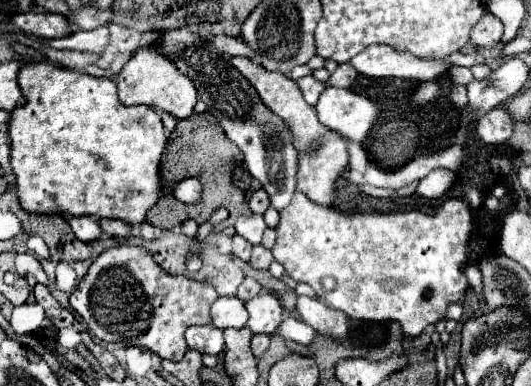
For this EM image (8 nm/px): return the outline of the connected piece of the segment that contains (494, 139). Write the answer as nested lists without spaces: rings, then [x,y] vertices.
[[[497,107],[477,121],[475,131],[481,141],[489,145],[503,145],[513,133],[513,119],[503,107]]]

